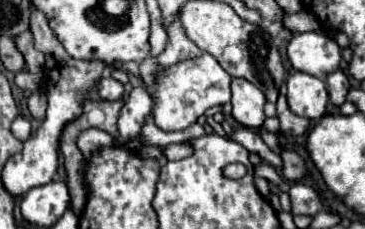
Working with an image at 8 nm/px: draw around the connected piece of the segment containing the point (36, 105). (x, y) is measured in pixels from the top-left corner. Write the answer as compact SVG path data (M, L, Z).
M34 92L30 98L28 98L28 110L30 114L36 118L36 120L44 120L46 116L46 94L44 92Z

